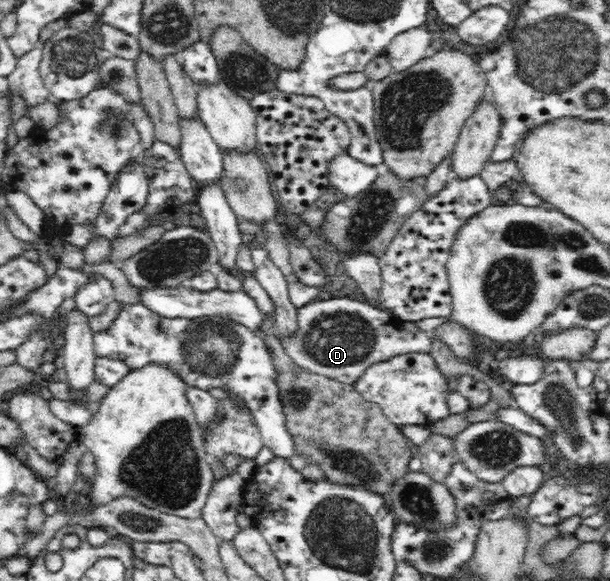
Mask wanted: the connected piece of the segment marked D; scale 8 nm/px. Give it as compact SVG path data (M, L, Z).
M346 297L315 299L297 307L296 330L288 334L278 331L276 336L294 365L352 386L375 363L393 356L430 355L433 351L429 332L415 321L403 321L391 310L368 300L361 302Z

